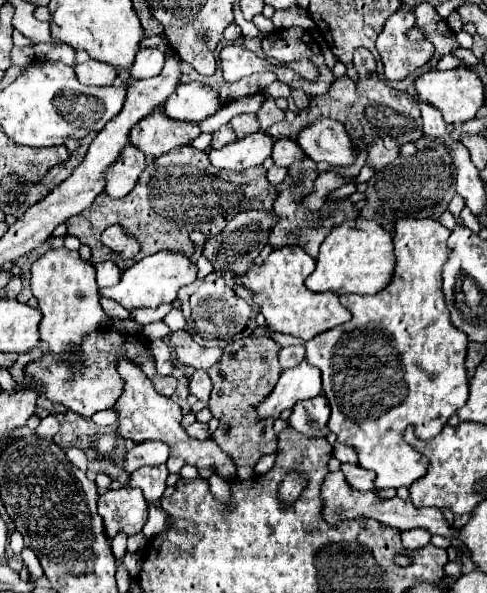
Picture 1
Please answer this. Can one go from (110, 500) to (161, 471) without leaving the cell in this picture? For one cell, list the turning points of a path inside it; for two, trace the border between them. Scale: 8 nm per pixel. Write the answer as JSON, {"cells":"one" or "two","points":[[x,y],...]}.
{"cells":"two","points":[[128,486],[130,488],[139,488],[143,492],[143,495],[145,496],[146,500]]}

